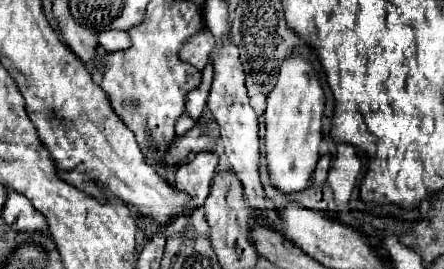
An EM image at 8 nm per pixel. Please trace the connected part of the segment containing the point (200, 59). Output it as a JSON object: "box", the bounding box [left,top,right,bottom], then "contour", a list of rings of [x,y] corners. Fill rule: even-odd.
{"box":[180,29,215,71],"contour":[[[206,29],[204,35],[189,39],[188,43],[180,48],[180,59],[194,65],[199,71],[203,71],[208,62],[209,53],[214,47],[215,39]]]}

